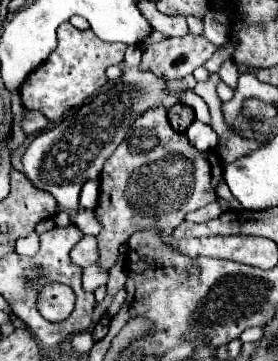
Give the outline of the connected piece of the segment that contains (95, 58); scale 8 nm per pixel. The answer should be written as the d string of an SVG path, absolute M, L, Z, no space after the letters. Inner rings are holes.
M64 22L58 28L58 48L20 86L24 108L38 110L50 122L58 122L70 108L82 106L86 98L98 94L98 90L106 84L106 68L110 64L120 64L124 52L126 44L104 42L92 30L78 30L70 22Z

